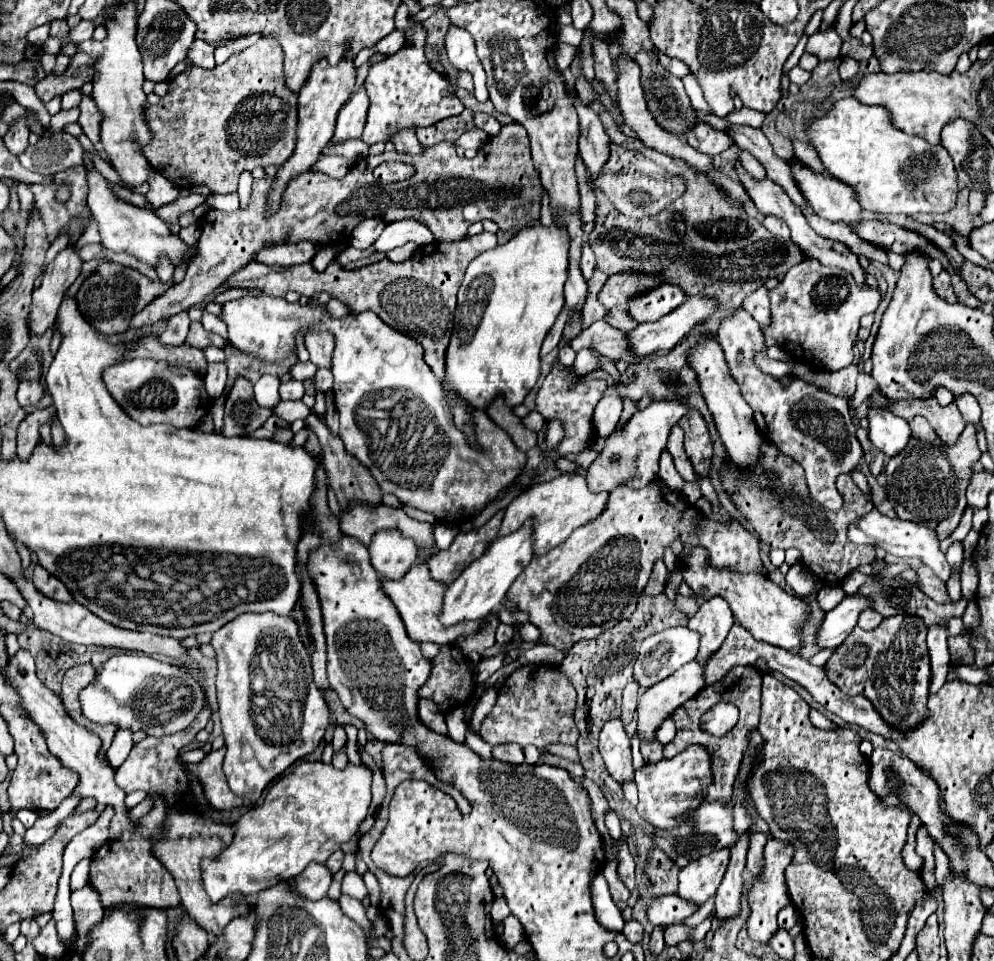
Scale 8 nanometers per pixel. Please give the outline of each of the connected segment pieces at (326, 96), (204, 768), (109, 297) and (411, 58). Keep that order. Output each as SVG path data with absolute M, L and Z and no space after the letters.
M321 60L321 62L317 62L313 66L311 76L307 78L307 82L303 84L303 88L299 90L299 126L297 126L297 146L295 146L295 152L279 168L277 178L273 182L273 192L269 196L269 204L271 204L273 210L279 206L279 198L281 198L281 192L283 192L285 184L293 176L297 176L301 172L307 172L309 164L313 164L319 158L321 148L327 142L331 142L331 138L335 134L337 112L349 100L349 96L353 92L353 86L355 86L355 68L353 68L351 60L339 62L337 66L329 66L325 60Z
M225 748L211 750L201 762L197 762L197 764L181 762L181 768L185 772L193 774L195 778L199 778L201 784L205 784L205 798L209 800L209 804L213 808L217 808L217 810L233 810L233 808L239 808L239 806L243 806L247 802L237 798L229 790L225 774L221 770L223 756L225 756Z
M109 262L99 266L95 274L91 274L83 286L77 292L77 304L81 314L87 318L87 322L103 336L119 336L129 330L131 318L141 312L153 298L161 296L173 282L169 280L167 284L163 282L153 282L147 276L139 274L133 268L125 268L121 264Z
M401 2L395 14L395 28L405 32L405 46L395 54L387 54L385 60L369 68L365 88L371 100L369 116L361 140L365 144L389 142L399 130L405 128L425 128L433 126L439 120L457 116L463 112L463 102L457 96L457 82L447 74L437 72L427 60L427 30L421 22L415 22L407 10L407 4Z

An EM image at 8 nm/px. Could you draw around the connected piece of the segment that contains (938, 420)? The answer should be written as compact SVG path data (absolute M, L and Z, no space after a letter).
M935 396L929 400L909 400L909 418L923 416L933 426L943 444L955 444L965 428L963 416L955 402L941 406Z

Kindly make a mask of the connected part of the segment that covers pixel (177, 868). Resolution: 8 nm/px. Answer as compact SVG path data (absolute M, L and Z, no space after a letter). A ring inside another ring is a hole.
M175 810L169 816L169 820L165 822L165 826L167 826L167 834L165 836L157 836L157 840L153 844L155 856L173 874L173 878L177 882L177 888L179 888L179 896L181 896L181 904L183 904L185 914L191 920L195 920L201 928L205 928L209 934L221 936L221 932L225 930L225 926L229 924L229 920L233 920L237 916L247 916L251 912L251 904L247 902L245 894L237 894L235 892L235 894L229 894L227 898L223 898L221 902L215 904L207 896L207 892L203 888L201 860L205 860L205 858L217 858L233 842L231 828L215 824L205 814L179 814ZM189 830L195 830L195 832L189 834Z

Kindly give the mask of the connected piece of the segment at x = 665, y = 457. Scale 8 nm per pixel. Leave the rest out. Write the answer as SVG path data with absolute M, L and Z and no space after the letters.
M661 452L661 460L659 460L659 476L671 484L671 488L675 488L677 492L681 492L681 486L683 486L683 480L679 476L679 472L675 470L673 466L673 458L669 452Z

